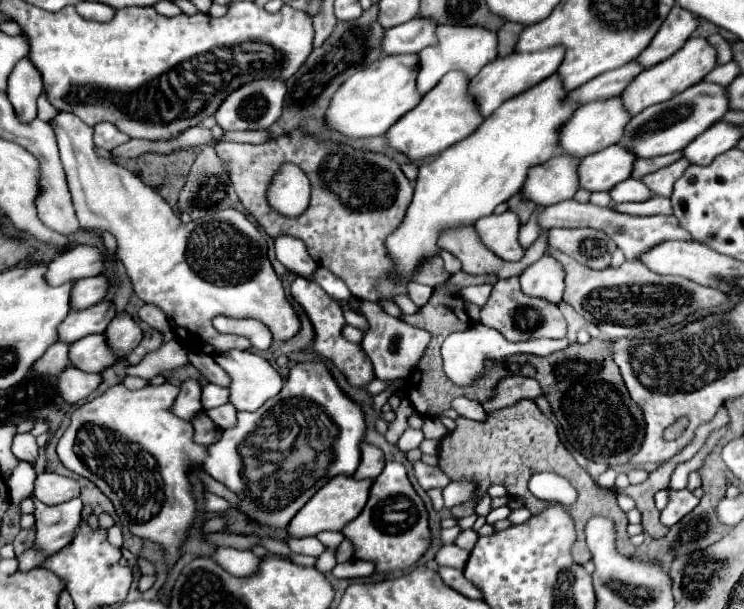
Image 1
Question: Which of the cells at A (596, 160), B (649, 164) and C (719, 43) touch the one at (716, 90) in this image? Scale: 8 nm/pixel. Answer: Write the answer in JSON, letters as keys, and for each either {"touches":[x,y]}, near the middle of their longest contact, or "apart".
{"A":{"touches":[629,149]},"B":{"touches":[659,155]},"C":"apart"}

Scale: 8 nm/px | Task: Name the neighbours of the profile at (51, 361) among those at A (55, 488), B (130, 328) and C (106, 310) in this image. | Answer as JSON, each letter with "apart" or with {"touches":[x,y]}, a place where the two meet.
{"A":"apart","B":"apart","C":{"touches":[65,341]}}

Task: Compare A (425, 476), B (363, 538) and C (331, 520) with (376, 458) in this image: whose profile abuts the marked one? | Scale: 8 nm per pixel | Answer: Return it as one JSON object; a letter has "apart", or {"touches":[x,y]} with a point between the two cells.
{"A":"apart","B":{"touches":[381,470]},"C":{"touches":[362,478]}}

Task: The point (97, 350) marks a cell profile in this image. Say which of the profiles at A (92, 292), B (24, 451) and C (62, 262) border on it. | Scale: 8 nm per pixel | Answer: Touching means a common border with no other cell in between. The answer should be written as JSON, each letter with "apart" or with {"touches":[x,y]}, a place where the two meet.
{"A":"apart","B":"apart","C":"apart"}

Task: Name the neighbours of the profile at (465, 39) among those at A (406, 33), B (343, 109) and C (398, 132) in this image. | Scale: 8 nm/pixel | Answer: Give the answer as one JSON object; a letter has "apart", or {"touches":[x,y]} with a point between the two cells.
{"A":{"touches":[433,44]},"B":{"touches":[417,75]},"C":{"touches":[444,75]}}

